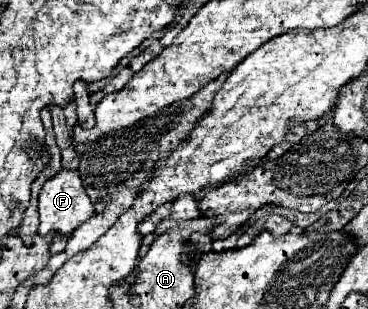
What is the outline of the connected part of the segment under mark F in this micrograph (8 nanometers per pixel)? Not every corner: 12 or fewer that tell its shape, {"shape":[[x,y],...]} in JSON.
{"shape":[[77,170],[39,192],[39,234],[71,234],[95,208]]}

